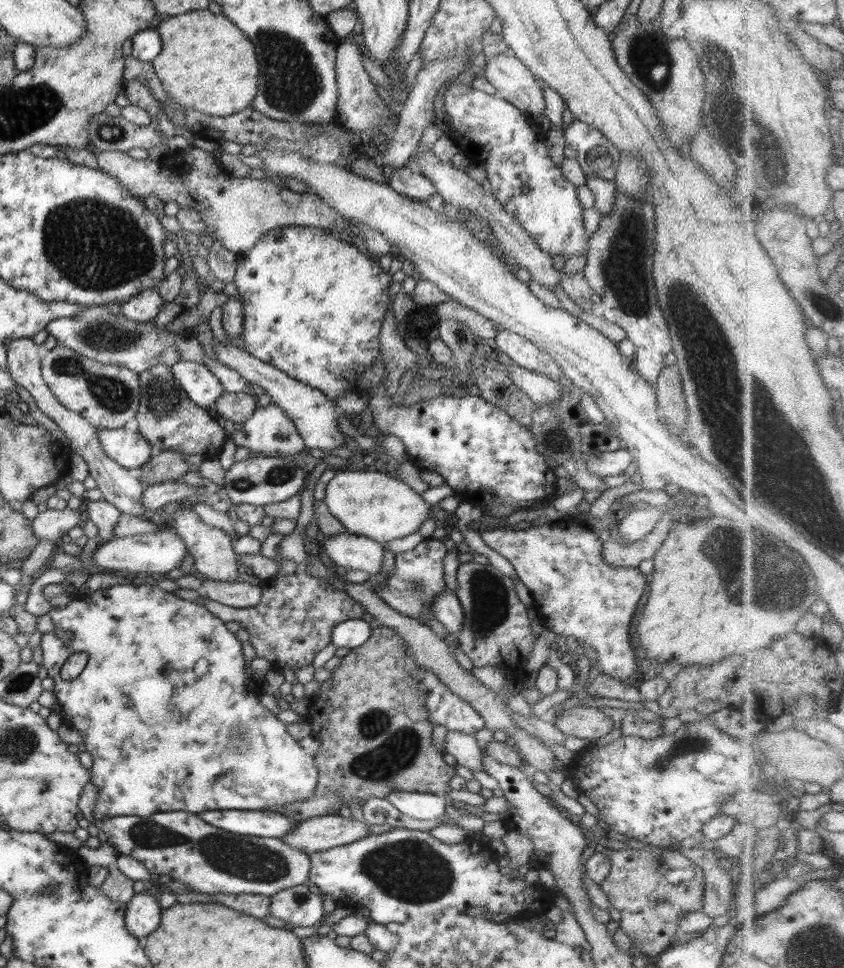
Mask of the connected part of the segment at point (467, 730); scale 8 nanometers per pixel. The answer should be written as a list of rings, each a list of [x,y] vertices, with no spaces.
[[[418,667],[413,678],[417,680],[417,690],[425,694],[423,703],[428,711],[428,721],[432,725],[444,726],[449,731],[458,731],[467,735],[475,734],[485,728],[482,716],[440,682],[434,672]]]

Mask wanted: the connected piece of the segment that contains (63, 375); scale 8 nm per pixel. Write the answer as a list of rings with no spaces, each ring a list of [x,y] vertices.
[[[60,343],[42,359],[41,371],[44,382],[57,401],[83,416],[98,430],[118,430],[135,418],[141,393],[137,372],[86,358]]]

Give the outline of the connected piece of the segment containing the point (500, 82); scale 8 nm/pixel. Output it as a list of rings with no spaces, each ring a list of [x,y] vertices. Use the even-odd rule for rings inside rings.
[[[510,52],[498,53],[486,62],[484,76],[497,89],[497,95],[533,119],[543,115],[543,89],[528,66]]]

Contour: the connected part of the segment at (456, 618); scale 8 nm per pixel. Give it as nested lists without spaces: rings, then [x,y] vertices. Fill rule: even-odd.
[[[447,588],[432,603],[432,618],[443,624],[448,632],[458,634],[464,623],[464,610],[460,605],[456,592]]]

